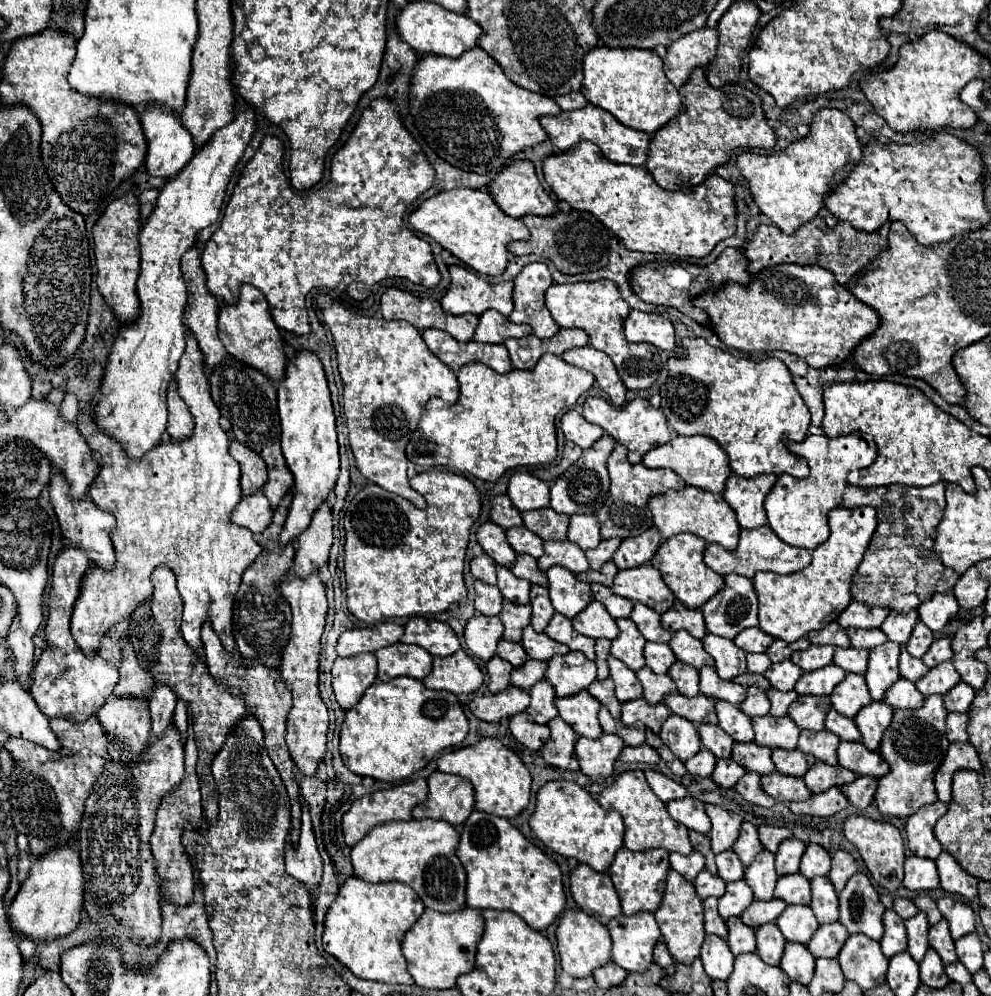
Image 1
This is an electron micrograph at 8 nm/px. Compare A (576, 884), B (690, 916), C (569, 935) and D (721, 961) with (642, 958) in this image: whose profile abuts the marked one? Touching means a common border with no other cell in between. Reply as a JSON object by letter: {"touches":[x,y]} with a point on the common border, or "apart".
{"A":{"touches":[613,918]},"B":{"touches":[658,925]},"C":{"touches":[611,941]},"D":"apart"}

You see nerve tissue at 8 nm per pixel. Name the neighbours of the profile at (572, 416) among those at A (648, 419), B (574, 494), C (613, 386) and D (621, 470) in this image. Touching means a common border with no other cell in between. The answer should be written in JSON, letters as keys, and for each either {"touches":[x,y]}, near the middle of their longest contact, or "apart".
{"A":{"touches":[591,421]},"B":{"touches":[594,442]},"C":"apart","D":"apart"}

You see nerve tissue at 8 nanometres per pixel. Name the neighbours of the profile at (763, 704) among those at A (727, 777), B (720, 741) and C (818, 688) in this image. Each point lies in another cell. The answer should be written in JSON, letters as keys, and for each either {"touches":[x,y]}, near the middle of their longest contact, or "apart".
{"A":"apart","B":"apart","C":"apart"}

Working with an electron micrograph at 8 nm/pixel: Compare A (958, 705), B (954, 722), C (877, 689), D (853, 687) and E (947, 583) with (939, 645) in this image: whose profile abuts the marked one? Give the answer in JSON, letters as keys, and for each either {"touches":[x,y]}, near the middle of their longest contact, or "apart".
{"A":"apart","B":"apart","C":"apart","D":"apart","E":"apart"}

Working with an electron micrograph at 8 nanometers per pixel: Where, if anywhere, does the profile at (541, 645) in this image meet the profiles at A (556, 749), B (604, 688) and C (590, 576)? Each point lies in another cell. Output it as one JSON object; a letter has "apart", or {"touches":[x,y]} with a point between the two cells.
{"A":"apart","B":"apart","C":"apart"}

